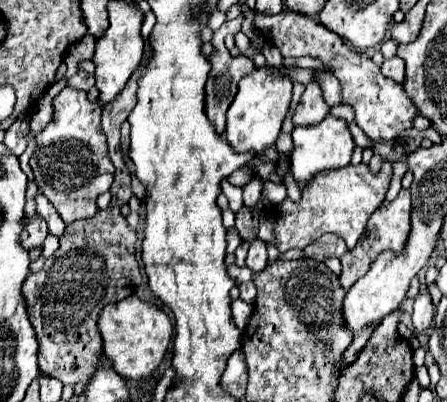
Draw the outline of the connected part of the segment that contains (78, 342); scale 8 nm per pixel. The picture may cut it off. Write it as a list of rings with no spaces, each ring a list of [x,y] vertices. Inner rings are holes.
[[[130,79],[130,83],[126,85],[126,91],[122,91],[122,95],[118,95],[118,99],[114,99],[114,103],[110,103],[110,107],[104,107],[104,113],[102,113],[102,129],[108,137],[110,159],[116,167],[114,183],[110,189],[112,203],[104,211],[98,211],[98,215],[94,215],[94,219],[86,219],[86,223],[70,223],[64,233],[64,235],[70,235],[70,239],[64,243],[64,235],[62,235],[60,247],[56,249],[56,253],[52,257],[46,259],[42,271],[32,273],[22,285],[22,293],[26,295],[26,303],[28,303],[30,323],[36,331],[38,345],[40,345],[40,351],[38,351],[40,371],[46,371],[46,375],[54,375],[64,385],[76,385],[80,381],[88,383],[92,379],[92,375],[96,373],[96,369],[100,367],[100,361],[102,361],[102,337],[96,327],[102,307],[106,303],[120,301],[120,299],[132,295],[134,289],[140,285],[140,267],[136,261],[136,231],[126,223],[124,215],[120,213],[122,205],[126,205],[128,199],[132,197],[130,171],[128,171],[128,167],[122,159],[122,151],[120,151],[120,125],[128,119],[130,111],[134,109],[134,103],[136,103],[134,79]],[[66,293],[76,295],[76,299],[80,299],[80,301],[64,301]]]

